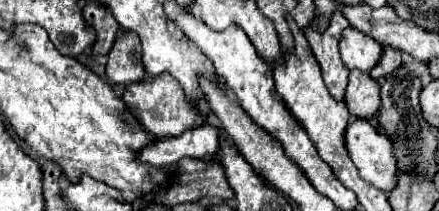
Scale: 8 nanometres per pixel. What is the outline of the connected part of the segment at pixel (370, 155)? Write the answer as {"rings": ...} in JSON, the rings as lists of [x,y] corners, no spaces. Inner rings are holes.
{"rings":[[[353,120],[347,124],[343,138],[349,158],[367,184],[385,192],[397,186],[397,164],[393,160],[391,140],[387,136],[373,130],[365,120]]]}

